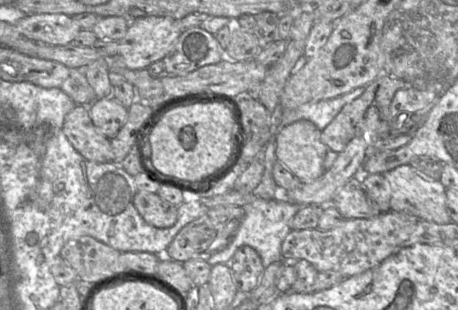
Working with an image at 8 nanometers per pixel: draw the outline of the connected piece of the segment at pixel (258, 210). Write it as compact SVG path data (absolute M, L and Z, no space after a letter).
M279 195L274 199L254 198L250 203L242 206L245 216L234 237L227 241L226 246L209 257L207 262L212 266L219 263L229 264L236 250L244 245L255 249L260 255L264 266L282 261L282 243L291 231L291 220L302 207L285 196Z

